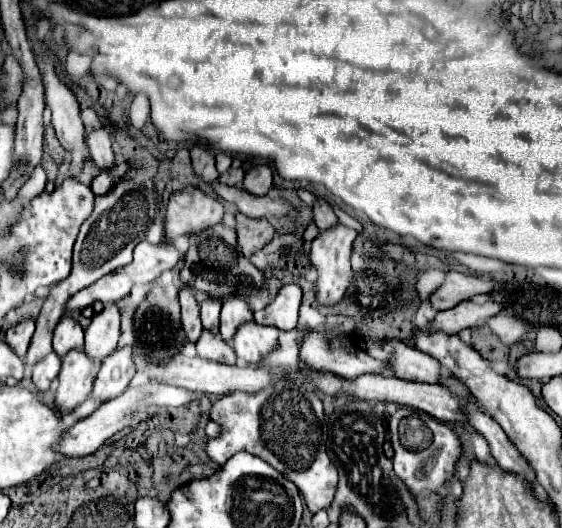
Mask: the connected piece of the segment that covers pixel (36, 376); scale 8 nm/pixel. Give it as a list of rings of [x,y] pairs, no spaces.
[[[52,352],[50,356],[46,356],[46,360],[42,360],[34,366],[32,382],[34,382],[36,390],[46,392],[50,388],[52,380],[58,376],[58,372],[60,372],[60,358]]]

